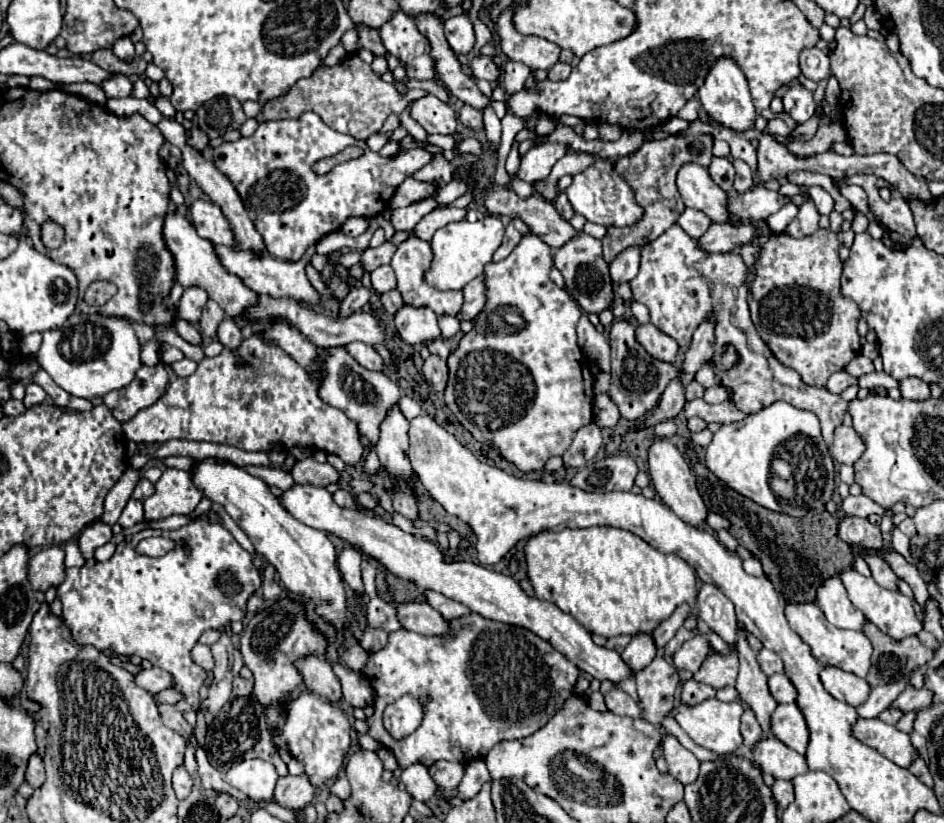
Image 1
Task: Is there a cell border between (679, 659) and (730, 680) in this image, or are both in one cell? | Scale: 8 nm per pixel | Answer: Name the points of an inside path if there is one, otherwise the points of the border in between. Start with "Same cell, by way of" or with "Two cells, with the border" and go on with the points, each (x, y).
Two cells, with the border (694, 673), (696, 673), (700, 669), (702, 662), (704, 662), (704, 660), (706, 660), (708, 656), (711, 656), (713, 654), (720, 656), (738, 655)

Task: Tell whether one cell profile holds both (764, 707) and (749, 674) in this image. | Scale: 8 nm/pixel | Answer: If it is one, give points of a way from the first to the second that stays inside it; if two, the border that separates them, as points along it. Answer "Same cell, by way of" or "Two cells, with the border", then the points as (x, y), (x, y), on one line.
Same cell, by way of (753, 691)

